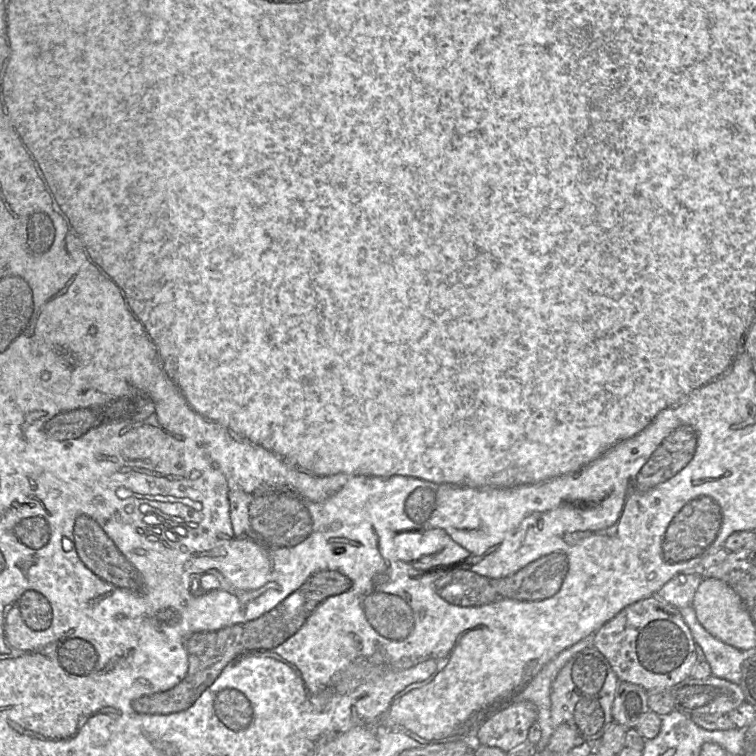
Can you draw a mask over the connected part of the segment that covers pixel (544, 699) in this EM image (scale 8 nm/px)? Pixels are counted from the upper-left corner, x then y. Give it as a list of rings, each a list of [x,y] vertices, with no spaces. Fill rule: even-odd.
[[[593,635],[587,636],[574,645],[560,652],[555,658],[549,661],[529,682],[524,690],[517,695],[513,701],[528,701],[537,708],[537,721],[541,727],[541,738],[536,744],[537,751],[543,751],[554,732],[554,726],[551,720],[551,701],[550,693],[552,684],[568,660],[582,649],[592,645]]]

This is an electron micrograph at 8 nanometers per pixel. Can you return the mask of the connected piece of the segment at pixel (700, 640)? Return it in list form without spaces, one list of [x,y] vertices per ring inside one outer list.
[[[692,605],[679,610],[694,641],[701,646],[712,675],[739,685],[742,663],[747,653],[722,642],[707,632],[699,623]]]

